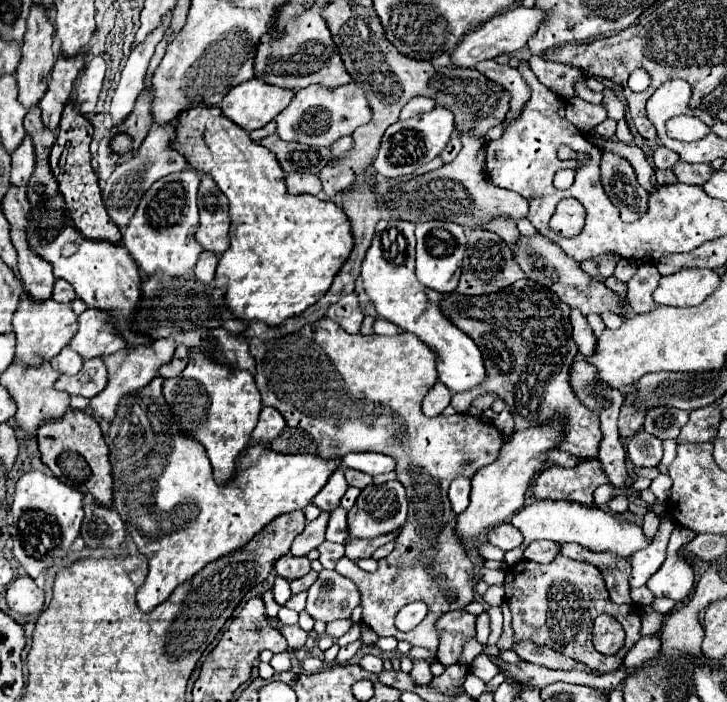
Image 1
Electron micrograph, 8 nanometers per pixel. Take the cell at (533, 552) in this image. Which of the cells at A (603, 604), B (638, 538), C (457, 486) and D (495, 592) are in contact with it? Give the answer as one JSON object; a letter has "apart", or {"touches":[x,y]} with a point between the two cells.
{"A":{"touches":[541,563]},"B":{"touches":[538,540]},"C":"apart","D":"apart"}

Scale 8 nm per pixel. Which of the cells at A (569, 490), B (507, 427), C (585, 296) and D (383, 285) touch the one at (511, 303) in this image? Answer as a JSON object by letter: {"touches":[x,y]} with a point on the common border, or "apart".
{"A":{"touches":[589,458]},"B":{"touches":[512,416]},"C":{"touches":[551,291]},"D":{"touches":[472,340]}}

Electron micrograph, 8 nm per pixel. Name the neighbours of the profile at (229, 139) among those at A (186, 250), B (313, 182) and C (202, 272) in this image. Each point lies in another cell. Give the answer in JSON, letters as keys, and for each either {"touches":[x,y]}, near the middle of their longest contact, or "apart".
{"A":{"touches":[195,169]},"B":{"touches":[292,193]},"C":{"touches":[215,270]}}

